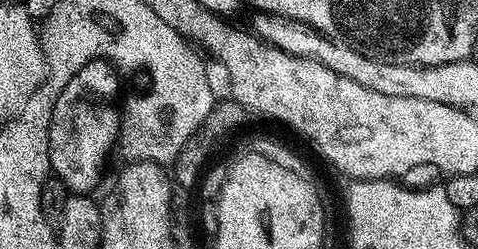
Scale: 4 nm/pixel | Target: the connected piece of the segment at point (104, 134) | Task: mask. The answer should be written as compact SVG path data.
M98 58L88 60L82 68L63 86L63 94L53 107L51 126L49 127L49 166L52 175L65 183L66 189L73 194L89 194L101 180L101 163L109 152L109 147L116 145L121 131L122 109L117 106L117 91L121 84L117 81L118 69L108 60Z

